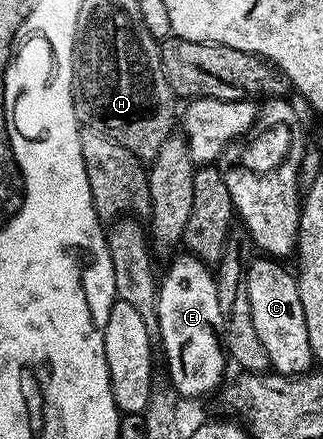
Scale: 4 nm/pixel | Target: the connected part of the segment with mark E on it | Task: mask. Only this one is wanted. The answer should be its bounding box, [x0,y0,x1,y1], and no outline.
[157,252,227,398]

